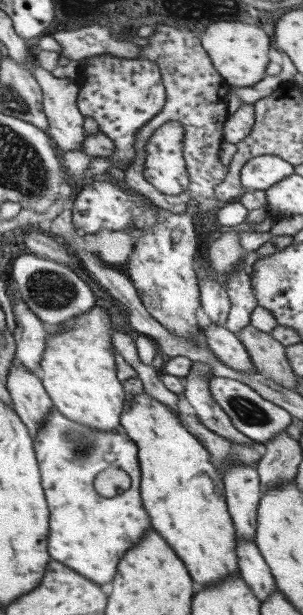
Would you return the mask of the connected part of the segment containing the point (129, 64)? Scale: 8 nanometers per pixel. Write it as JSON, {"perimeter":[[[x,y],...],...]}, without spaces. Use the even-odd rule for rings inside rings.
{"perimeter":[[[109,53],[93,55],[85,59],[86,66],[80,69],[73,81],[78,88],[77,110],[83,117],[94,119],[100,133],[104,133],[116,146],[108,157],[112,163],[129,161],[134,157],[134,135],[138,129],[150,121],[164,106],[165,89],[161,72],[150,60],[125,60]]]}

